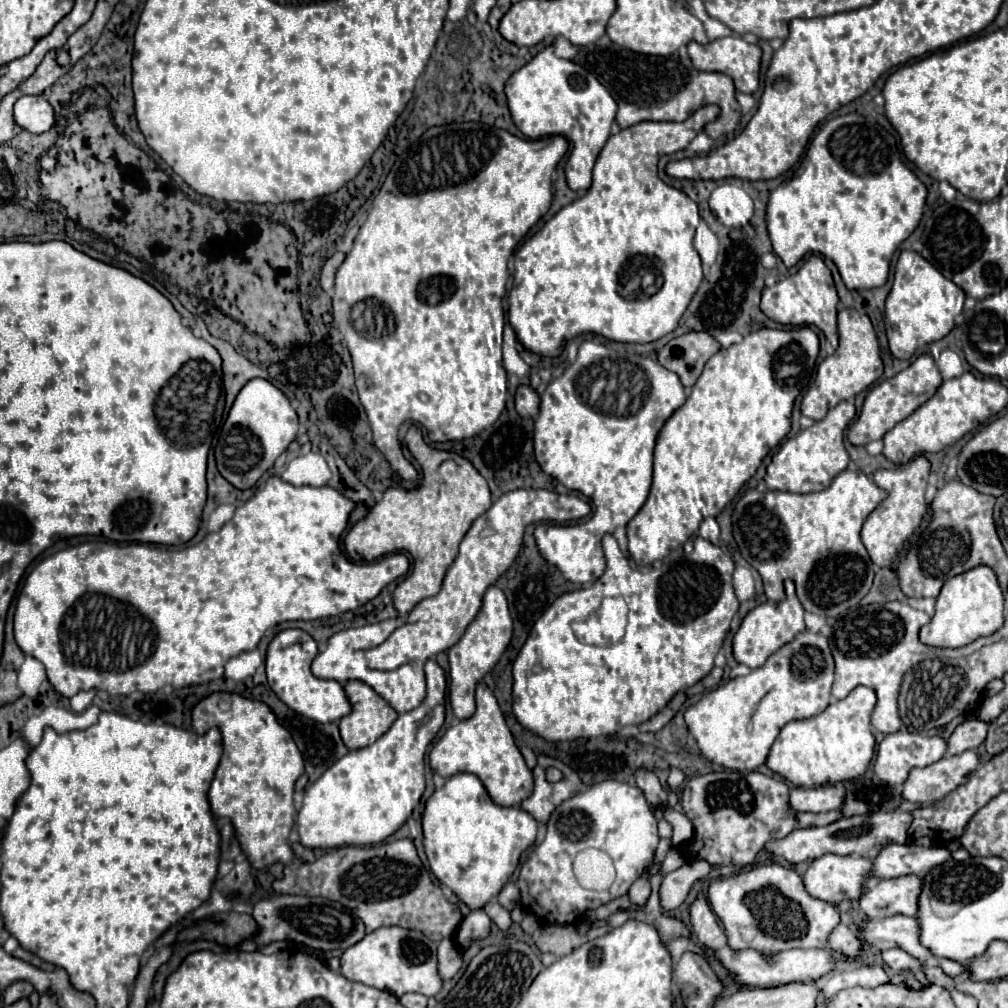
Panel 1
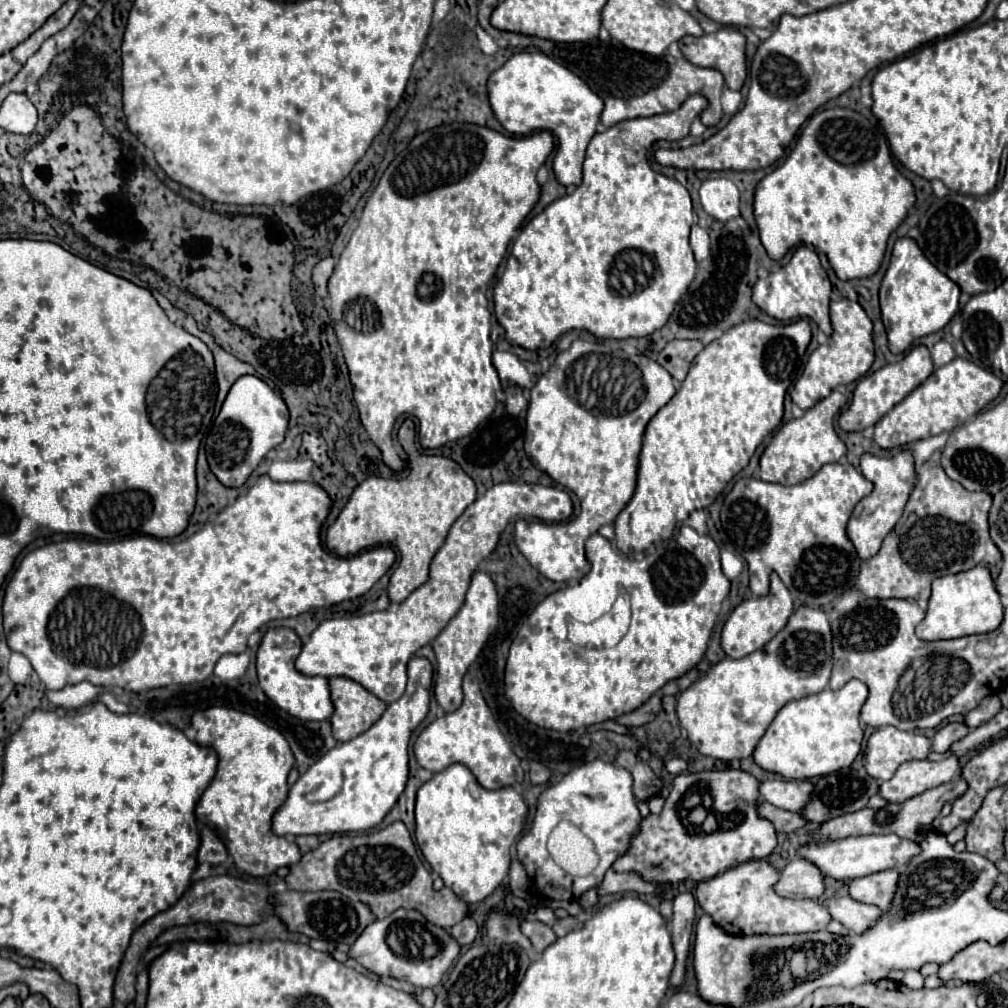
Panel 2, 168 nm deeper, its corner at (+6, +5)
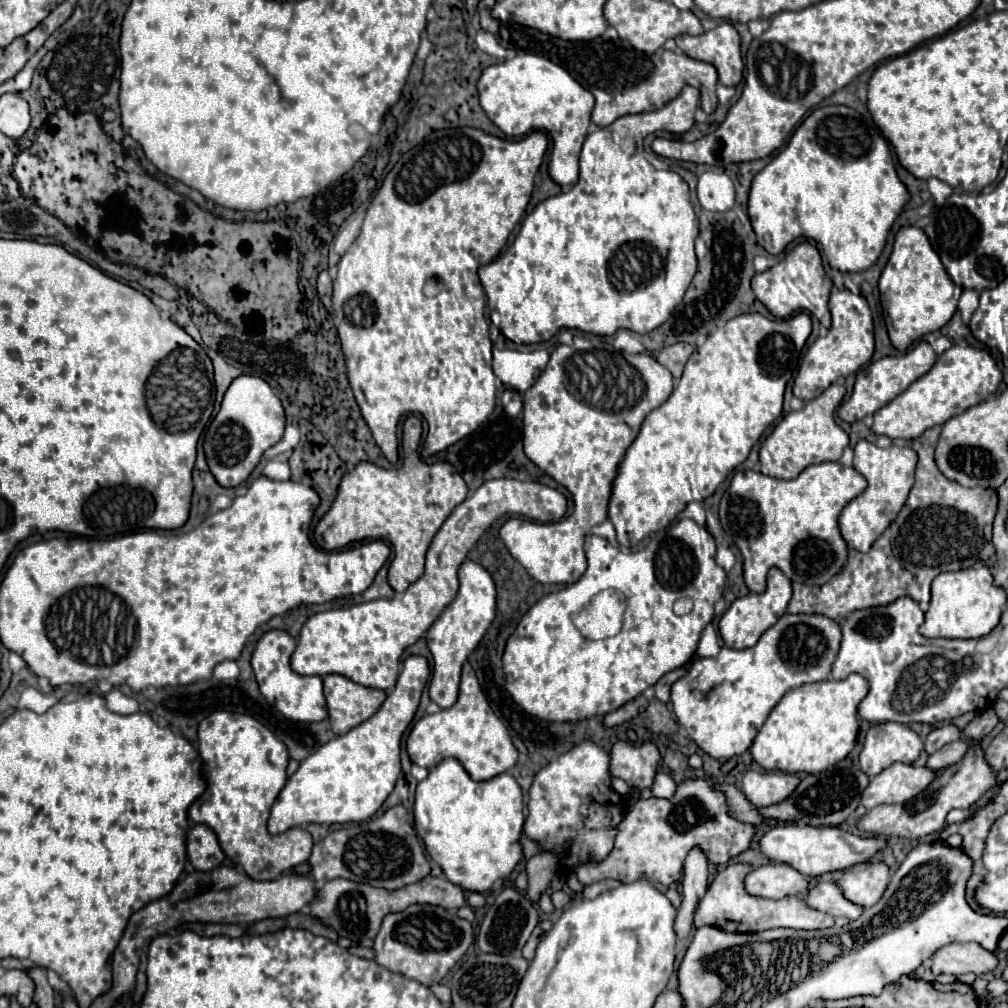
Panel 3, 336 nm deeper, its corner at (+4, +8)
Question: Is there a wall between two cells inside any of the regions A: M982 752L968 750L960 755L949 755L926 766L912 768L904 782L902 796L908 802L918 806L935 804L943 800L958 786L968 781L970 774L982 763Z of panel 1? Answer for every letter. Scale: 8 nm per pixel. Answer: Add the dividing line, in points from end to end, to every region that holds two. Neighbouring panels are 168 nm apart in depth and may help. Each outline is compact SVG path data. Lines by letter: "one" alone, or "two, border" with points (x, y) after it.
A: one

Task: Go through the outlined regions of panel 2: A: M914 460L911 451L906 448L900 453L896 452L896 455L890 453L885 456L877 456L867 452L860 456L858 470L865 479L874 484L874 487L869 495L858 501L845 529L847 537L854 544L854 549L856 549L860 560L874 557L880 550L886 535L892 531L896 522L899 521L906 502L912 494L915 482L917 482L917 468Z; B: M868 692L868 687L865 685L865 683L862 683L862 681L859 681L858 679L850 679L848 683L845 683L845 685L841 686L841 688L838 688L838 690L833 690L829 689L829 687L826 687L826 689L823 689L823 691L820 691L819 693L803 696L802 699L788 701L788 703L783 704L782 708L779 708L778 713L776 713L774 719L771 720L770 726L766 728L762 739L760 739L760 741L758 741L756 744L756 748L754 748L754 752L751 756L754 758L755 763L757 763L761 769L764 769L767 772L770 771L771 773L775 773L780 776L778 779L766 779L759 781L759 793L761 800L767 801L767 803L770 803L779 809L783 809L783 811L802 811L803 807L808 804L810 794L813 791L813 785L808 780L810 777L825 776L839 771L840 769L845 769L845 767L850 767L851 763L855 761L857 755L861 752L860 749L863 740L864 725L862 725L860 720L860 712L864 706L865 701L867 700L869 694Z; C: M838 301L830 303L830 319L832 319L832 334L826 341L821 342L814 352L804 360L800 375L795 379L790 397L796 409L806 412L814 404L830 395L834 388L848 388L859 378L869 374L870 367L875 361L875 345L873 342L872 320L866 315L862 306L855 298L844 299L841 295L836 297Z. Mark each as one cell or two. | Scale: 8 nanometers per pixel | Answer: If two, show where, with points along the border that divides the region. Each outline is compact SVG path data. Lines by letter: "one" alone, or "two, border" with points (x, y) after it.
A: one
B: two, border (780, 777), (794, 779), (807, 780)
C: one

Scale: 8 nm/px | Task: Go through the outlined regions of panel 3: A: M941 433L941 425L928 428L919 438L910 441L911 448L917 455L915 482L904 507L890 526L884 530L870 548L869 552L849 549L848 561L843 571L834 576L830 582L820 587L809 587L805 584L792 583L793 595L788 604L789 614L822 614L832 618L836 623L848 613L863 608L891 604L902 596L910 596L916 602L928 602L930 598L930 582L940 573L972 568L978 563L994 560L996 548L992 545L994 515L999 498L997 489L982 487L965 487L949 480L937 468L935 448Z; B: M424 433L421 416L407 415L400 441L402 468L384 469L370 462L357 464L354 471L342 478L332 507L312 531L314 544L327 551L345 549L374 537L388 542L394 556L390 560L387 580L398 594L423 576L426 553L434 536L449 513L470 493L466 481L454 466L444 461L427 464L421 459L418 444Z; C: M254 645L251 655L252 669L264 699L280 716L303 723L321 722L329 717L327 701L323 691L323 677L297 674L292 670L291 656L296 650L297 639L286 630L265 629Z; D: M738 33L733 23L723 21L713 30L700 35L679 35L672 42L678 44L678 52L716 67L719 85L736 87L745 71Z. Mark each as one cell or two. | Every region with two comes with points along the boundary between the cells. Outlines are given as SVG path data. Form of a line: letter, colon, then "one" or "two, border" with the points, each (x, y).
A: one
B: one
C: one
D: one

